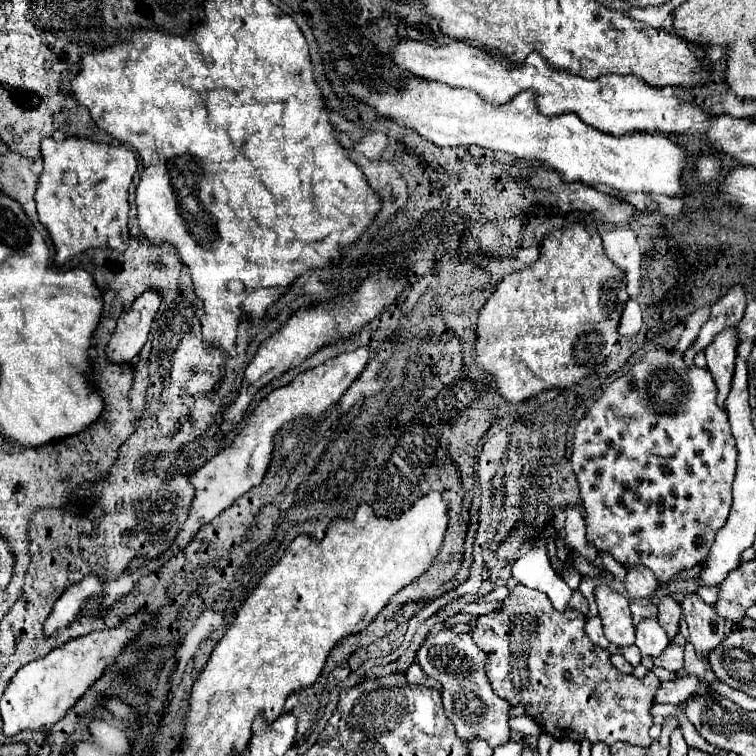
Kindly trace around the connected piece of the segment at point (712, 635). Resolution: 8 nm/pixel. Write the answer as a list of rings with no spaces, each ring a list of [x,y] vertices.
[[[687,596],[681,608],[689,624],[689,642],[693,644],[697,656],[707,658],[709,652],[725,638],[725,622],[719,620],[711,604],[705,604],[699,596]]]

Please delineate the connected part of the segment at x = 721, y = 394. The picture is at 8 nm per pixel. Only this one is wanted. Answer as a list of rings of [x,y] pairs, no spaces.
[[[723,330],[705,350],[709,372],[717,386],[717,406],[725,410],[725,398],[731,390],[731,380],[735,372],[735,330]]]

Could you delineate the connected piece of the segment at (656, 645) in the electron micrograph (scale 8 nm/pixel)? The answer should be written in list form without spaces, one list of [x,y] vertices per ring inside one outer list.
[[[647,618],[637,626],[635,632],[637,640],[635,646],[641,650],[641,656],[649,656],[649,658],[657,658],[661,656],[661,652],[669,646],[669,638],[663,632],[663,628],[659,626],[659,622],[655,618]]]

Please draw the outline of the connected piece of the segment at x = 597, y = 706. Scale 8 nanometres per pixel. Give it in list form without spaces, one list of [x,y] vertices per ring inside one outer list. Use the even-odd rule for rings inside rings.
[[[519,584],[515,592],[511,592],[509,598],[503,600],[503,608],[499,612],[491,612],[477,618],[471,636],[475,644],[479,644],[479,648],[483,648],[489,656],[487,678],[491,680],[495,694],[505,698],[511,706],[523,706],[525,714],[531,716],[553,738],[569,738],[577,742],[607,742],[609,746],[615,742],[649,746],[649,728],[653,726],[649,710],[657,692],[655,686],[659,688],[661,680],[651,670],[643,678],[621,674],[609,662],[609,652],[595,646],[587,638],[583,628],[585,616],[581,612],[571,608],[567,608],[565,612],[557,612],[543,592]]]

